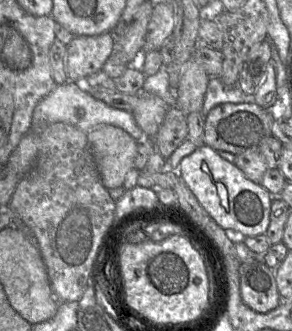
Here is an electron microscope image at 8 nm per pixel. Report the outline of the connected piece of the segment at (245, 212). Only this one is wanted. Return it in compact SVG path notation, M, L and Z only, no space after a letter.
M201 145L184 157L177 169L180 178L209 216L226 232L240 237L265 234L270 223L273 196L208 145Z

